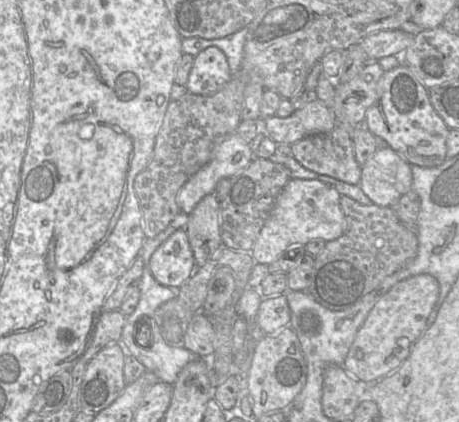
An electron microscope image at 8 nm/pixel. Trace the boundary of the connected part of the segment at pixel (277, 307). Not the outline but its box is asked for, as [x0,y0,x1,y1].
[256,296,291,334]

